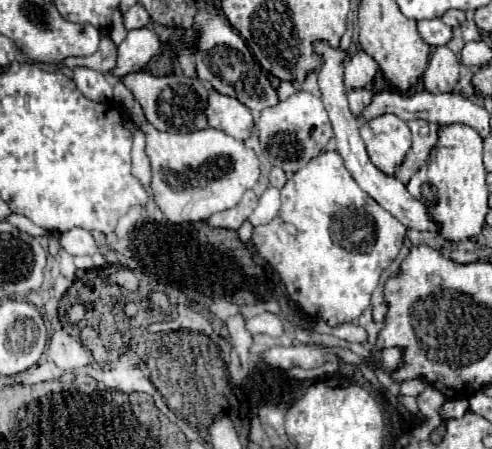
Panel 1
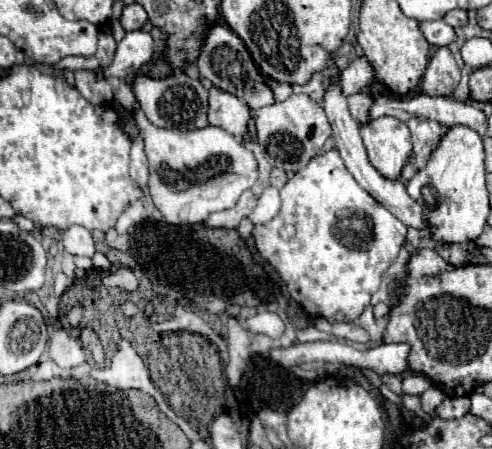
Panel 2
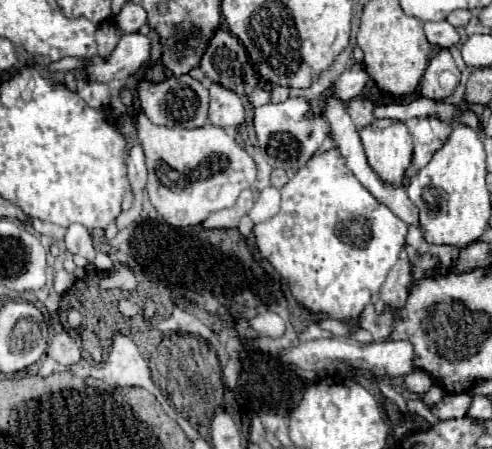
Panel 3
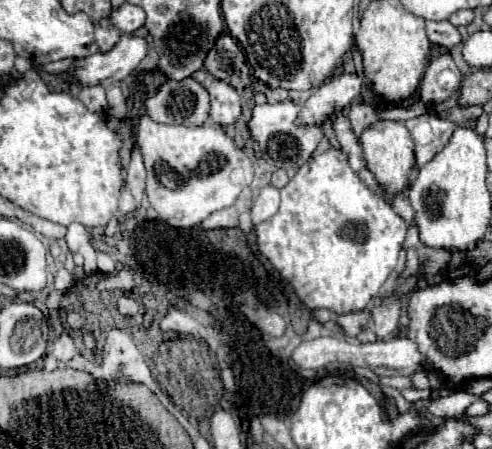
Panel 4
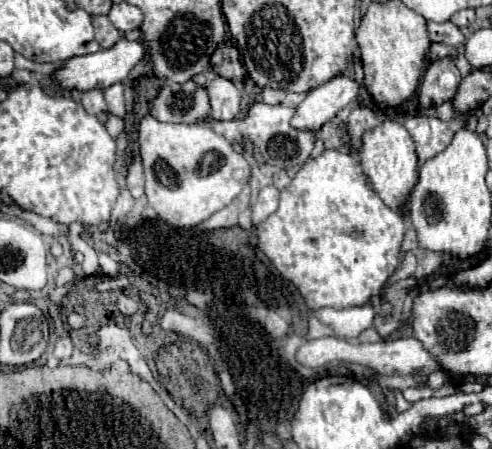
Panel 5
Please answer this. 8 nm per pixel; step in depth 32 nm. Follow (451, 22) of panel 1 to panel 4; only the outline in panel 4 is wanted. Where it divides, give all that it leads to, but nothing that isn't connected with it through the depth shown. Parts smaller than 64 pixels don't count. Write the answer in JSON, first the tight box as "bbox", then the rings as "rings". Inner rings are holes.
{"bbox":[448,10,474,26],"rings":[[[458,10],[458,12],[454,12],[448,20],[450,20],[454,26],[468,26],[468,24],[472,22],[472,18],[474,18],[474,12],[472,12],[472,10]]]}

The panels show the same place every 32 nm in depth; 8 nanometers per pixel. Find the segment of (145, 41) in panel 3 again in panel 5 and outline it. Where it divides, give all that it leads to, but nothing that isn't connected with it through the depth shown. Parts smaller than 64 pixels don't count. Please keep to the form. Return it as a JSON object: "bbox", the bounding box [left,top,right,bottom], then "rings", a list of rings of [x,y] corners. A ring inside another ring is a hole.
{"bbox":[54,36,146,90],"rings":[[[122,36],[112,48],[108,48],[108,52],[100,50],[96,54],[76,56],[76,58],[66,60],[64,68],[60,68],[60,72],[56,72],[54,78],[62,88],[68,88],[68,90],[72,90],[72,88],[78,88],[78,90],[108,88],[116,82],[122,82],[130,74],[130,70],[144,58],[144,52],[146,52],[146,46],[142,40],[128,40]]]}

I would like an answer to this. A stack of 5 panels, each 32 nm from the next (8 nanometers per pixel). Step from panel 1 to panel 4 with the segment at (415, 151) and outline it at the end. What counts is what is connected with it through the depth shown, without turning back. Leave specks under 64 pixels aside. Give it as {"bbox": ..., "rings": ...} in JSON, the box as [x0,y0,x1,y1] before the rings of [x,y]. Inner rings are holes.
{"bbox":[404,116,456,172],"rings":[[[418,116],[418,118],[406,120],[404,126],[408,128],[416,144],[414,172],[420,170],[426,162],[430,162],[432,156],[440,152],[440,148],[444,148],[444,144],[450,140],[456,128],[454,122],[442,120],[438,116]]]}

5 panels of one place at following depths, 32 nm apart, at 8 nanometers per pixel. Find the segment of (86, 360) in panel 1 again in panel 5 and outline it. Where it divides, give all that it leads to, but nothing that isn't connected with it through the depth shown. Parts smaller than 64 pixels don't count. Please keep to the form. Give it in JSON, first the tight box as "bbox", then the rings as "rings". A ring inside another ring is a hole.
{"bbox":[54,338,74,360],"rings":[[[60,338],[60,340],[56,342],[56,346],[54,346],[54,356],[56,356],[58,360],[66,360],[66,358],[72,356],[72,350],[74,350],[72,340],[70,340],[70,338]]]}

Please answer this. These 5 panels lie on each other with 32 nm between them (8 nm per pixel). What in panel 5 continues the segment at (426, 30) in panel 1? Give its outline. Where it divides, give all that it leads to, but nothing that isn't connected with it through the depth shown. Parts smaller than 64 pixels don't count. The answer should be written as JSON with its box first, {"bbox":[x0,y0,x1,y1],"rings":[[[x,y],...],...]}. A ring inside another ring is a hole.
{"bbox":[428,22,464,46],"rings":[[[428,22],[430,42],[442,42],[446,46],[458,46],[464,42],[462,32],[452,22]]]}

